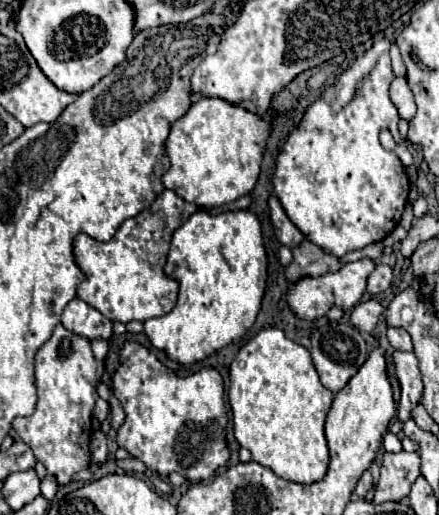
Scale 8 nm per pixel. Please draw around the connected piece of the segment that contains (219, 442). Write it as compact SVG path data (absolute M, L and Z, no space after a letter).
M125 342L119 354L119 368L111 376L113 394L125 410L125 422L121 426L123 448L137 456L149 470L169 476L171 472L183 474L189 482L201 482L215 474L217 468L229 462L229 448L225 442L227 408L223 378L215 368L201 368L191 376L177 376L167 368L153 350L139 342Z

